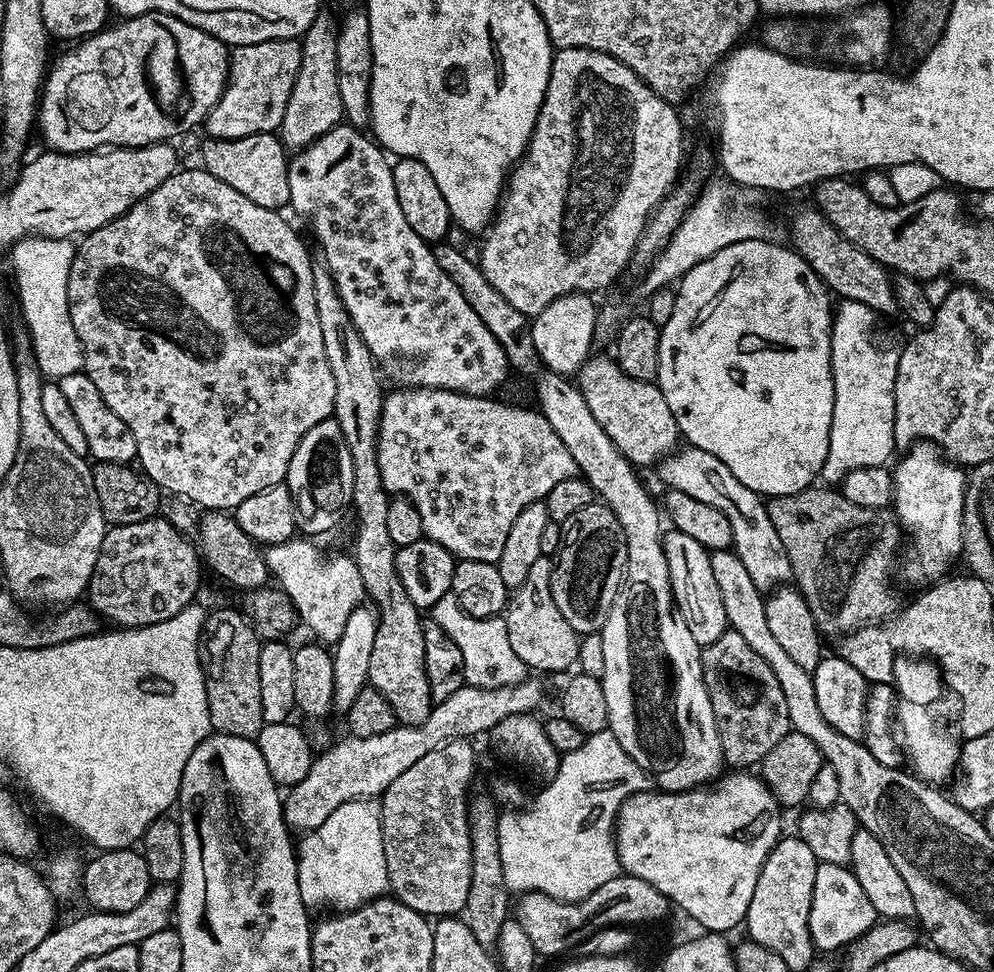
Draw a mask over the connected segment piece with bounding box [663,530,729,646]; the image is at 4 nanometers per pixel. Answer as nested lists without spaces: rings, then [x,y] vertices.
[[[675,530],[663,533],[666,566],[670,566],[670,586],[676,599],[676,608],[682,614],[694,642],[701,646],[718,642],[722,634],[729,631],[726,610],[722,606],[722,594],[718,594],[718,582],[714,582],[714,570],[710,570],[710,552],[703,548],[690,534]]]

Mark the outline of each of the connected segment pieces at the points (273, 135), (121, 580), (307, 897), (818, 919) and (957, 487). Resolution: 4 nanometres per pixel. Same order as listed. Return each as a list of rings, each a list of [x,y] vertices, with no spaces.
[[[259,132],[246,134],[246,138],[230,138],[229,140],[205,139],[205,144],[200,148],[199,163],[214,178],[226,182],[238,194],[250,198],[258,206],[266,206],[277,210],[289,207],[290,178],[288,166],[289,153],[284,147],[283,140],[276,132]]]
[[[160,519],[118,524],[109,527],[102,538],[102,550],[88,583],[86,600],[105,617],[113,616],[120,628],[145,628],[151,624],[166,622],[166,618],[174,618],[174,614],[178,614],[187,604],[197,599],[200,568],[202,572],[202,557],[197,545],[193,541],[191,544],[170,521]]]
[[[379,799],[351,800],[338,806],[322,826],[303,833],[301,840],[304,841],[299,841],[296,848],[296,865],[298,890],[305,908],[336,908],[332,910],[340,914],[354,912],[389,891]]]
[[[817,863],[814,894],[810,902],[810,938],[821,953],[839,953],[847,949],[877,920],[874,906],[870,906],[870,898],[866,898],[862,886],[858,886],[858,878],[854,878],[851,867]]]
[[[927,442],[911,445],[901,456],[904,457],[900,461],[895,461],[892,482],[896,518],[901,529],[912,535],[912,553],[904,564],[904,576],[912,584],[928,586],[939,581],[949,571],[952,559],[964,550],[966,472],[961,465],[945,458],[936,445]]]

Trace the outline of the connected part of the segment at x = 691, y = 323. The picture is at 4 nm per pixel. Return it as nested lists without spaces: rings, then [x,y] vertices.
[[[757,238],[734,242],[718,250],[718,254],[698,262],[686,275],[680,277],[676,290],[672,313],[669,314],[668,321],[663,321],[660,330],[658,370],[654,383],[662,390],[666,406],[670,406],[670,414],[674,414],[681,437],[691,447],[706,450],[706,454],[714,454],[714,458],[726,462],[726,466],[730,466],[730,474],[734,474],[734,478],[738,478],[742,486],[759,492],[765,498],[794,494],[801,492],[803,488],[813,487],[828,457],[830,422],[834,418],[834,378],[830,362],[834,300],[830,289],[825,286],[818,273],[799,256],[795,248],[783,248],[780,244],[771,244],[768,238]]]

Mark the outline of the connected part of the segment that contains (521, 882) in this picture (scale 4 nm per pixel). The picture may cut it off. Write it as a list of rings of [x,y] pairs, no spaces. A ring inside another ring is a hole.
[[[605,730],[585,735],[582,746],[578,746],[578,750],[570,750],[563,753],[560,757],[560,768],[556,772],[556,775],[551,777],[545,784],[548,785],[537,794],[536,801],[532,805],[529,803],[523,810],[504,810],[500,812],[498,850],[502,854],[502,874],[506,878],[508,891],[512,894],[541,892],[555,900],[581,900],[590,894],[594,894],[594,890],[598,890],[598,886],[602,886],[605,882],[610,882],[610,878],[621,875],[622,869],[620,859],[618,858],[618,850],[616,849],[616,815],[620,812],[621,806],[626,802],[626,798],[645,791],[649,787],[650,777],[647,772],[642,770],[642,766],[638,766],[638,762],[634,762],[634,758],[625,756],[622,750],[622,742],[618,742],[618,738],[614,738],[612,732]]]

